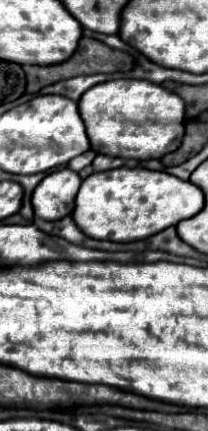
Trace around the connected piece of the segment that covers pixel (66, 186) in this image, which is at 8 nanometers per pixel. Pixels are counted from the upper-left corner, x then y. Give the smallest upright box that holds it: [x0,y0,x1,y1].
[32,169,80,221]

